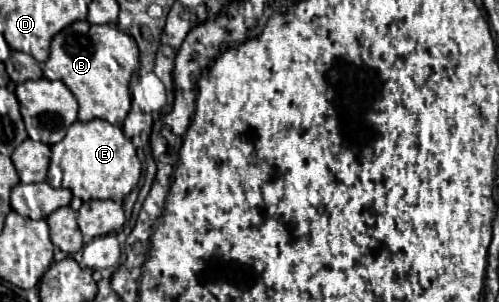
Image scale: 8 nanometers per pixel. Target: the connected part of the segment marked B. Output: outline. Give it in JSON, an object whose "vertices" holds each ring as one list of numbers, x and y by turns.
{"vertices":[[86,20,66,26,52,38,50,58,44,62,42,72,48,80,64,82,76,96,80,110,78,120,102,118,110,124,120,124,130,112,130,76,138,68,138,46,134,38,118,30,116,24,94,26]]}

